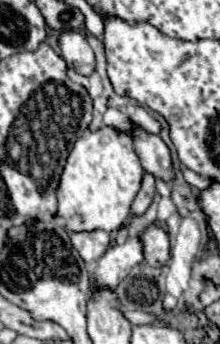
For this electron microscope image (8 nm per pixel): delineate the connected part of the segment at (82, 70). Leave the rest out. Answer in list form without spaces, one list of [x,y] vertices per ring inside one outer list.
[[[74,30],[60,32],[58,46],[68,68],[84,76],[90,76],[94,72],[94,52],[80,32],[74,32]]]

